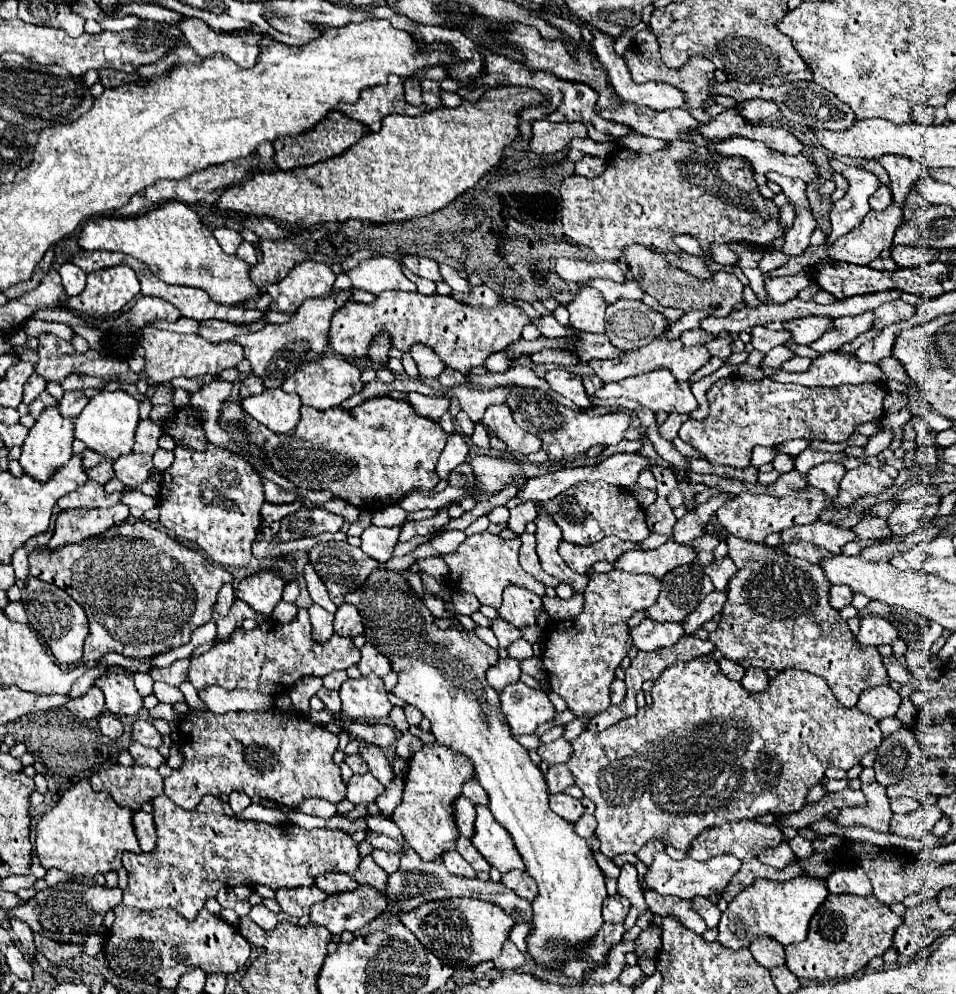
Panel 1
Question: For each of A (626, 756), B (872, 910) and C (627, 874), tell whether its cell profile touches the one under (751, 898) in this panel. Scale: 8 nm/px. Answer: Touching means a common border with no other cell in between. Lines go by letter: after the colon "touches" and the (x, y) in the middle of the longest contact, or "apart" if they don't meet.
A: apart
B: touches (809, 923)
C: apart

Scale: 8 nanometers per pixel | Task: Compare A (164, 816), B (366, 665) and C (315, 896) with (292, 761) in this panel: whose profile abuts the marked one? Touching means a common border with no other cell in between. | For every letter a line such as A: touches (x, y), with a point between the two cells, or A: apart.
A: touches (183, 807)
B: apart
C: apart

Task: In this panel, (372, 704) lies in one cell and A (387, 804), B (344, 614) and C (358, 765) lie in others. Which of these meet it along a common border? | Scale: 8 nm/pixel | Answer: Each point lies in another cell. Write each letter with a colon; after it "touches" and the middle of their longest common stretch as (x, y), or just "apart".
A: apart
B: apart
C: apart

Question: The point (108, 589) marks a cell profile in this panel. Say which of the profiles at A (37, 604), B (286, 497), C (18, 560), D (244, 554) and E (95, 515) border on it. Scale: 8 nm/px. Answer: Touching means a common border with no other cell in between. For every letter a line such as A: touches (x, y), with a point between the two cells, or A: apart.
A: touches (76, 602)
B: apart
C: touches (28, 564)
D: touches (213, 560)
E: touches (86, 539)

